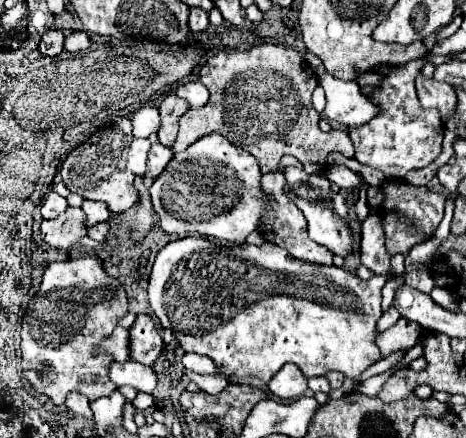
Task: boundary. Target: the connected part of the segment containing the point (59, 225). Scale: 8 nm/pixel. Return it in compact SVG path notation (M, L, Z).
M69 207L55 219L47 219L41 223L41 237L47 245L69 251L79 247L81 239L87 237L85 211L81 207Z

